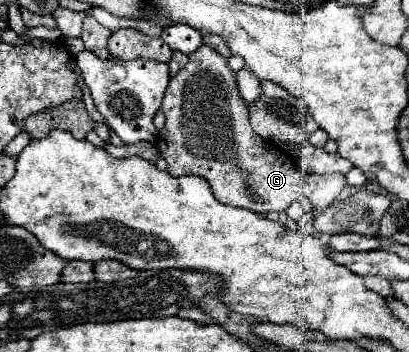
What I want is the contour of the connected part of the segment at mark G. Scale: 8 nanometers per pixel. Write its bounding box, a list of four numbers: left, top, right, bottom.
[155,45,347,213]

